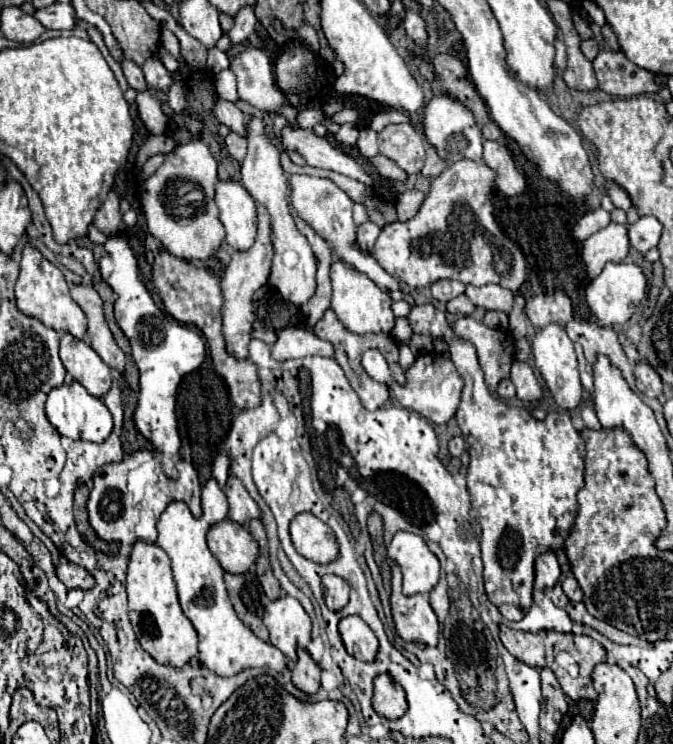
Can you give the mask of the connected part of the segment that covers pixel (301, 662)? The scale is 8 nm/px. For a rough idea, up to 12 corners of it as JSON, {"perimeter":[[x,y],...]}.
{"perimeter":[[298,650],[292,682],[304,694],[320,688],[320,666]]}

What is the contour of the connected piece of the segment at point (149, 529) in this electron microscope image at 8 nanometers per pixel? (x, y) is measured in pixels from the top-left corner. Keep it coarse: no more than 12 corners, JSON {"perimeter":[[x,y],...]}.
{"perimeter":[[156,452],[102,466],[88,498],[98,538],[155,543],[182,500],[200,518],[200,482],[178,460],[168,480]]}

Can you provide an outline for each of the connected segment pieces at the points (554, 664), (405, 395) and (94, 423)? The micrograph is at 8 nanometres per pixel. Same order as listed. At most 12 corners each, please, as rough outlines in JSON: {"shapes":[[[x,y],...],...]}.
{"shapes":[[[514,632],[504,648],[550,668],[572,700],[596,700],[592,670],[606,650],[590,636]],[[426,352],[392,390],[400,406],[444,424],[460,404],[450,358]],[[74,380],[48,394],[46,416],[70,440],[102,444],[112,414]]]}

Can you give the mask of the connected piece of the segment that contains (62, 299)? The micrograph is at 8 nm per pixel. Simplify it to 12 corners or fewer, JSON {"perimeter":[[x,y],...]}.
{"perimeter":[[24,246],[16,304],[56,332],[86,338],[62,272]]}

